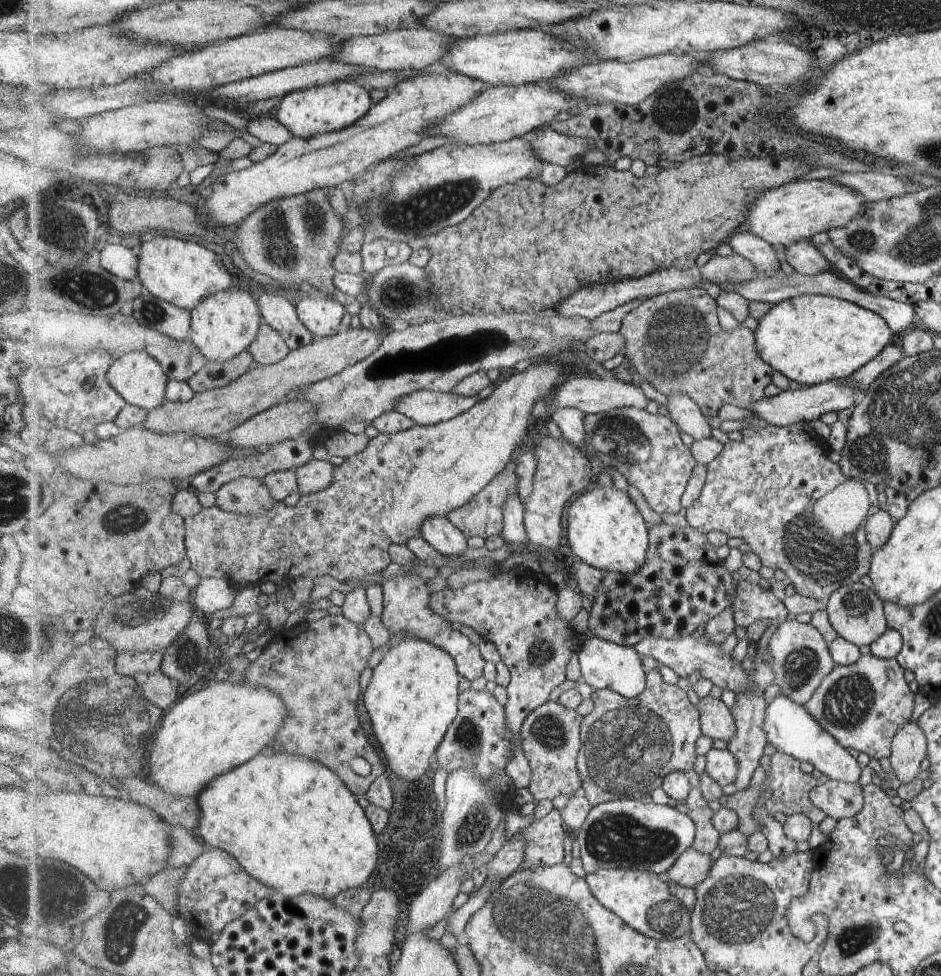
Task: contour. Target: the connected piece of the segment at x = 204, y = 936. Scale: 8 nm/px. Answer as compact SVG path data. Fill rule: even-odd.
M212 848L197 858L182 878L177 914L189 924L189 928L193 928L197 938L212 944L228 924L245 916L271 891L263 882L253 878L232 854Z

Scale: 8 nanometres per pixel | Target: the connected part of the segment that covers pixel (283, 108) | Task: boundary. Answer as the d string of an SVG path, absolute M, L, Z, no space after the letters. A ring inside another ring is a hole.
M341 81L286 94L276 110L276 118L294 137L308 139L355 124L372 109L371 106L369 88L356 81Z

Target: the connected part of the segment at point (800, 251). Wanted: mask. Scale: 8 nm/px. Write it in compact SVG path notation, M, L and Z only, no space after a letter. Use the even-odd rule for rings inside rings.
M800 240L786 247L786 262L801 276L819 276L834 270L833 264L811 240Z

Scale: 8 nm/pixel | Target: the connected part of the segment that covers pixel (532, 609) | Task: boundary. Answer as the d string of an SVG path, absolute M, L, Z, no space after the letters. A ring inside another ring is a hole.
M515 566L497 578L469 583L465 588L445 588L429 597L433 614L449 622L471 627L481 639L492 642L500 653L502 662L511 671L512 680L506 687L507 726L513 732L511 746L515 748L505 770L517 788L529 788L532 766L523 750L522 726L529 714L549 701L551 692L565 680L567 666L578 650L577 633L557 616L558 594L541 576L531 576Z

